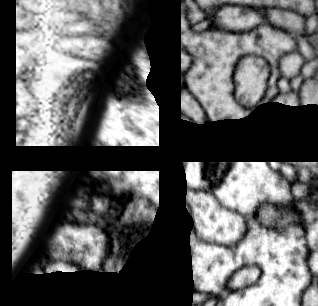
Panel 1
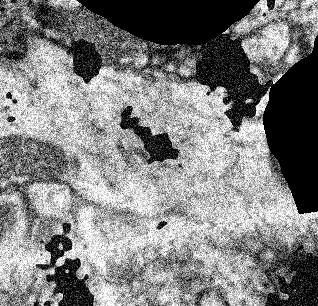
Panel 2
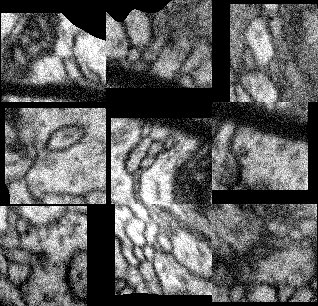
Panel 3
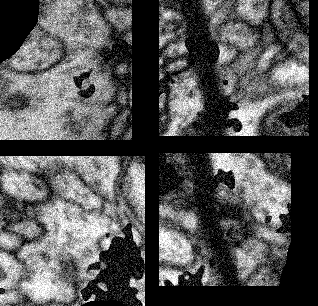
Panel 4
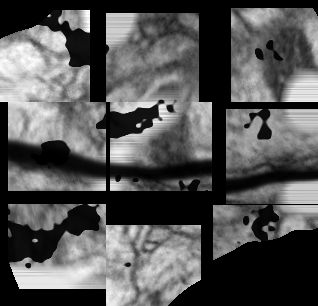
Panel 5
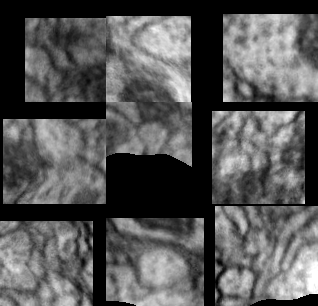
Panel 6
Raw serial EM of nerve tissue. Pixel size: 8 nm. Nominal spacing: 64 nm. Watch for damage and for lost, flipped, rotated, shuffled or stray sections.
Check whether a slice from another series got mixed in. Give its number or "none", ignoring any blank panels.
2

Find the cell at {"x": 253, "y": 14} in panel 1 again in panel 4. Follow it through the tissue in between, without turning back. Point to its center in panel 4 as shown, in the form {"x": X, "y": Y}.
{"x": 25, "y": 188}

